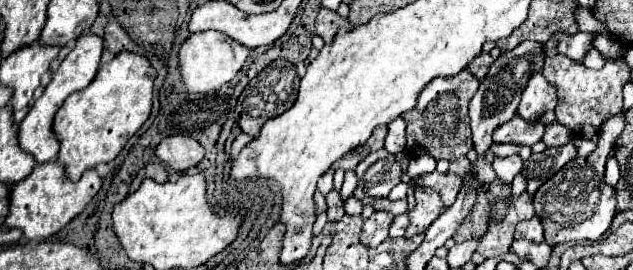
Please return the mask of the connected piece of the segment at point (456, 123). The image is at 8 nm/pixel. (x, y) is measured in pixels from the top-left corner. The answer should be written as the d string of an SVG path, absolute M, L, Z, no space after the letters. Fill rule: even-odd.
M462 70L454 78L434 78L434 82L430 82L430 86L426 86L426 90L418 96L418 106L414 106L410 114L402 116L406 122L406 148L414 148L412 154L426 152L434 160L448 160L448 174L460 176L462 182L470 172L474 172L472 162L466 158L468 150L474 148L468 122L468 104L478 86L478 78L474 78L468 70Z

